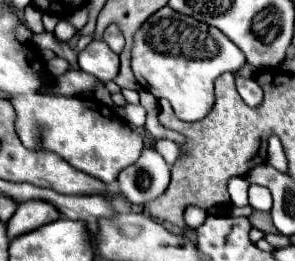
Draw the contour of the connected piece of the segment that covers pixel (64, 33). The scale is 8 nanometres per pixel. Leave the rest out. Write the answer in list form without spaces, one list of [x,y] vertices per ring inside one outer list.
[[[59,22],[53,34],[55,34],[59,40],[69,40],[75,32],[77,32],[77,28],[75,28],[73,24],[69,24],[69,22]]]

